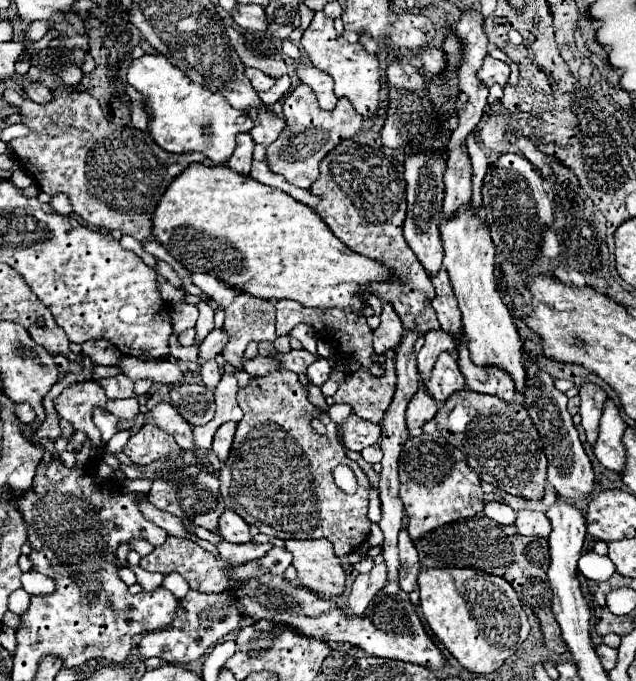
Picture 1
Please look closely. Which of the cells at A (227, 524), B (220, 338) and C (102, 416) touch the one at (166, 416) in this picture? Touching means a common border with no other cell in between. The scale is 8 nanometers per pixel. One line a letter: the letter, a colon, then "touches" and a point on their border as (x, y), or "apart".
A: apart
B: apart
C: apart

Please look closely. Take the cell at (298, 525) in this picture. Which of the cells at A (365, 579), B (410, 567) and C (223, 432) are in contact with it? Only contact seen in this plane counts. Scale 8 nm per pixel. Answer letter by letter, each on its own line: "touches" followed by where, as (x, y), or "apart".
A: apart
B: apart
C: touches (231, 443)

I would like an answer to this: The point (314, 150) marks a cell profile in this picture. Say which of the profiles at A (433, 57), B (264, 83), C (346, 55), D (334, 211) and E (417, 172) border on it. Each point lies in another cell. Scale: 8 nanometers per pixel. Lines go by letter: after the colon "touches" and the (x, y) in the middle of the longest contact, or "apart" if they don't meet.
A: apart
B: apart
C: touches (353, 106)
D: touches (325, 156)
E: apart

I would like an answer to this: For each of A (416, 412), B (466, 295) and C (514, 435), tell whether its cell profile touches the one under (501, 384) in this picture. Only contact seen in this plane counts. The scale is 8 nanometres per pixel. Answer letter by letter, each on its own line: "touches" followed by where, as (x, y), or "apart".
A: apart
B: touches (490, 364)
C: touches (493, 395)

